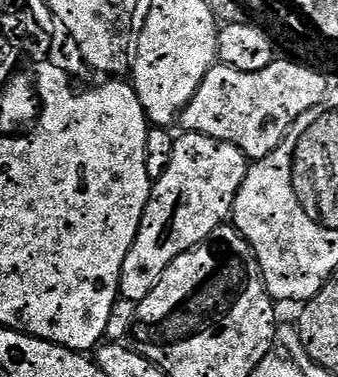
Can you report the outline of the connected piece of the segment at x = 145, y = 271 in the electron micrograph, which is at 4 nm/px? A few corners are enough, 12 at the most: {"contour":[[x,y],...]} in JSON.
{"contour":[[175,140],[124,259],[123,302],[231,220],[248,159]]}

